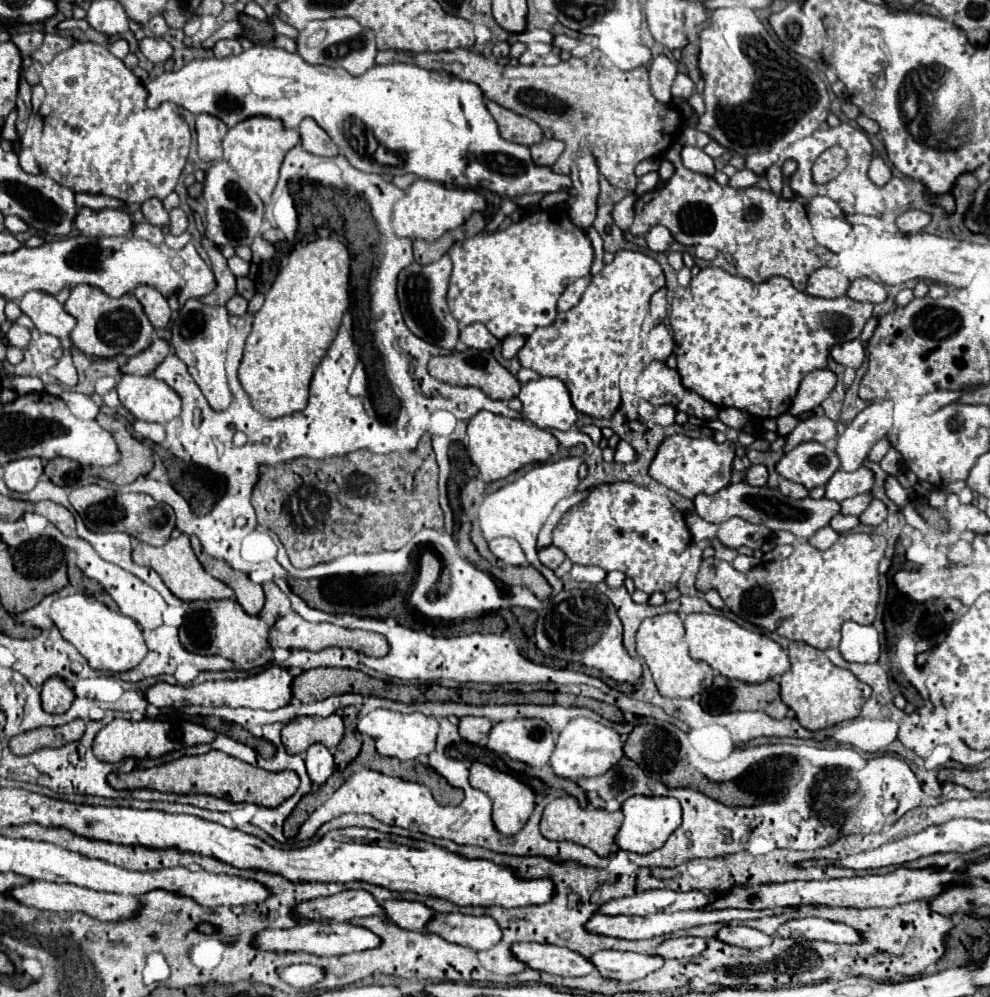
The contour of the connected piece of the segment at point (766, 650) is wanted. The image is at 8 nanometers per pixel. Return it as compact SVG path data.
M690 613L684 619L686 625L686 643L692 659L706 661L716 673L738 679L744 683L764 683L766 679L778 677L788 671L788 655L786 651L772 641L770 637L744 629L732 619L718 613Z

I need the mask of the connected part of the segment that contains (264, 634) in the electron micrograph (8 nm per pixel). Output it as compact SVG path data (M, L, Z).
M264 583L264 593L266 593L266 603L258 615L248 615L236 599L192 601L188 605L188 613L180 627L180 643L192 653L222 655L234 661L234 667L240 671L268 665L272 661L272 647L268 645L268 631L272 623L290 609L290 601L276 583Z

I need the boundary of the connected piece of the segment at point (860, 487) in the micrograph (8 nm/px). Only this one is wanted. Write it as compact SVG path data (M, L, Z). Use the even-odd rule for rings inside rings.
M860 467L852 473L840 469L826 483L826 497L834 501L844 501L848 497L870 491L872 485L874 485L874 473L868 467Z

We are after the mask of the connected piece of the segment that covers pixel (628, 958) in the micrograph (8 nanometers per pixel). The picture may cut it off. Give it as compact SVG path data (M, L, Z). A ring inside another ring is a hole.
M598 951L590 957L594 967L606 979L618 981L636 981L664 965L660 955L644 955L630 951Z

